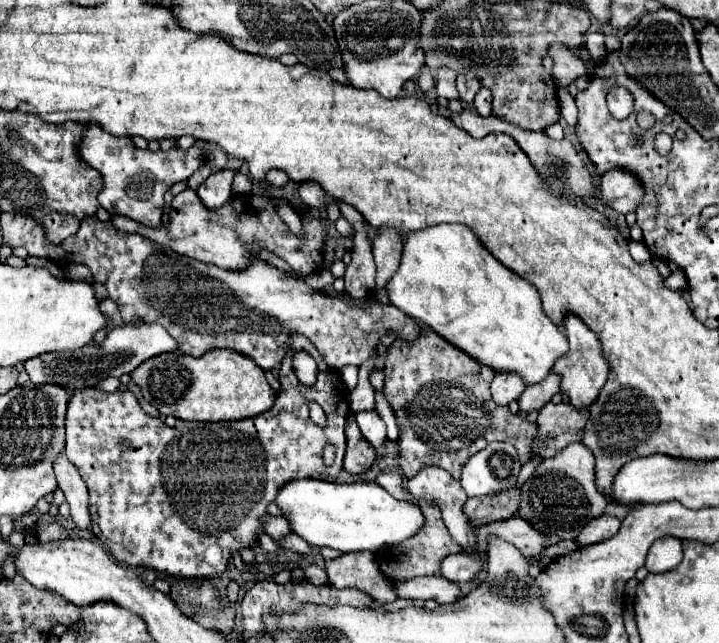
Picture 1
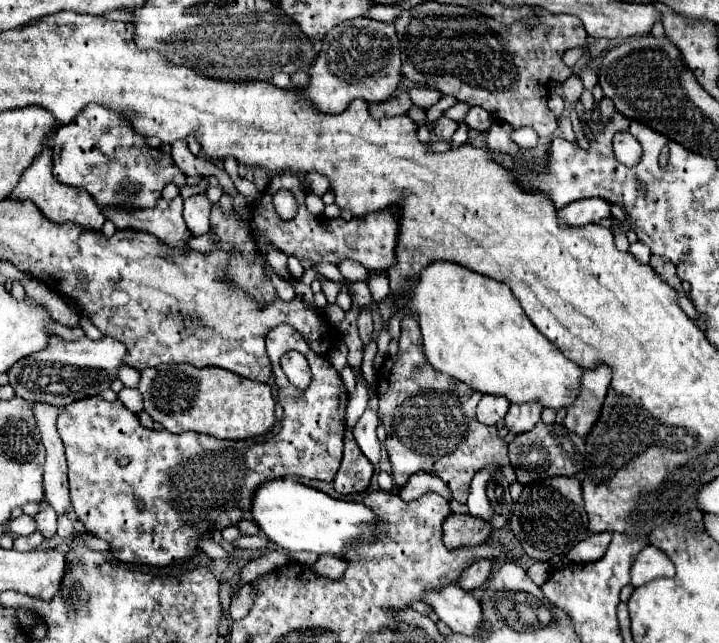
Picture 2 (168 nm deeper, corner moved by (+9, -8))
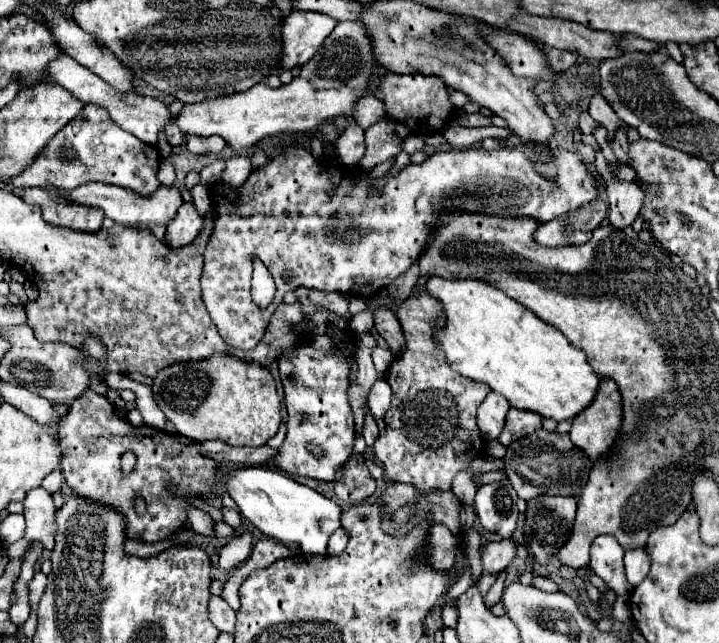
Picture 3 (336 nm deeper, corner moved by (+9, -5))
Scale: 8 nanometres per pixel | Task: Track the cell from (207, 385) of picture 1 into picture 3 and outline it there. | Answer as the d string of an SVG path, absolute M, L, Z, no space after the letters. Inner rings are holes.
M216 354L216 356L210 356L208 360L200 360L200 362L180 362L180 364L172 364L168 368L164 368L162 372L158 372L158 376L154 378L154 384L152 384L152 390L154 390L154 400L156 404L160 406L160 410L166 414L166 418L176 426L176 432L186 436L186 438L192 438L196 442L206 442L206 440L222 440L230 446L252 446L252 448L258 448L258 446L264 446L280 428L280 398L276 394L276 384L274 384L274 378L270 374L268 368L260 368L260 364L244 364L244 360L236 360L234 356L228 356L228 354Z

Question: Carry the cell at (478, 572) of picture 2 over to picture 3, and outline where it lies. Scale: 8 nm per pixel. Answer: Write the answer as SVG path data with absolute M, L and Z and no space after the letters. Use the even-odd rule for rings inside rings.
M502 538L500 542L492 542L482 546L482 566L484 572L500 572L516 558L516 542L514 538Z

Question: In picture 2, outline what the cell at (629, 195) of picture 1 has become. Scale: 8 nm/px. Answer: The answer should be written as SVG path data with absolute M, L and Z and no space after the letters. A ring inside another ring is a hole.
M578 199L578 201L572 201L570 205L562 207L558 211L558 221L562 225L586 225L586 223L600 223L604 219L610 219L610 209L612 209L612 203L604 201L604 199Z

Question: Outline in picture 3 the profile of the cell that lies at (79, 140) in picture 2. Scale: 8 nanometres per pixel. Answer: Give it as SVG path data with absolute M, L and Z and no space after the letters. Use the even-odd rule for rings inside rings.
M86 104L84 110L66 124L48 144L38 152L38 158L18 176L6 180L16 188L54 186L62 192L70 192L86 182L104 182L122 188L136 190L140 194L152 194L160 182L156 178L160 154L154 146L140 142L136 136L124 132L108 114L108 110Z

